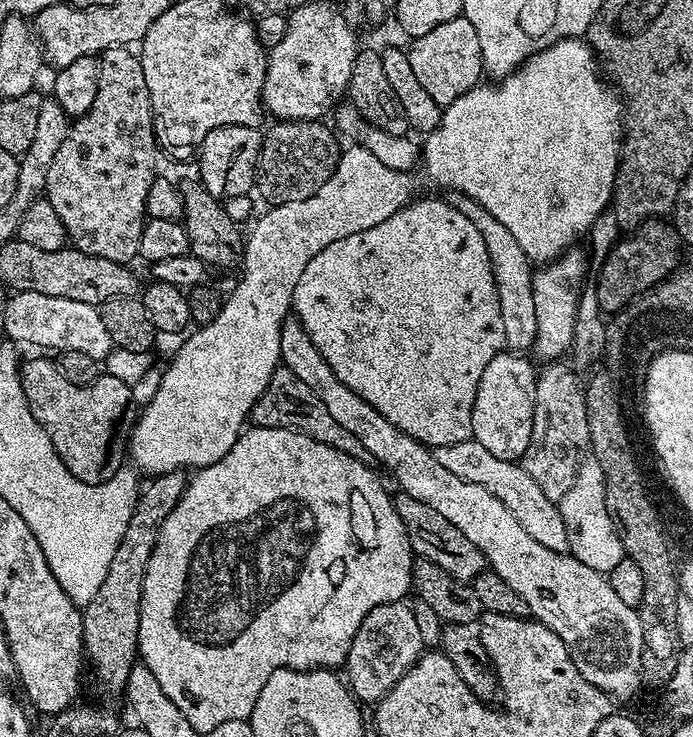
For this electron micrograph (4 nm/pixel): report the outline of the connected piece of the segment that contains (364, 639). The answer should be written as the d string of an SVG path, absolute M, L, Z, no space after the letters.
M407 603L374 606L374 610L370 610L370 614L362 618L362 626L358 626L358 634L354 634L350 642L342 672L357 701L372 706L396 685L402 674L406 674L416 665L424 651L422 637L418 632L417 623L414 622L414 614Z

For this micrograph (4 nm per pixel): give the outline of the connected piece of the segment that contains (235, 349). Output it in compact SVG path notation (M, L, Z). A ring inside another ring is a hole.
M358 142L348 147L341 151L334 174L326 178L318 194L302 198L302 202L273 204L267 209L268 213L253 226L252 237L249 235L244 245L244 277L221 303L218 318L209 324L199 325L196 333L192 337L189 335L175 356L167 361L162 374L162 386L158 386L158 394L154 394L154 398L150 398L150 402L139 409L140 417L133 428L131 425L130 439L126 444L131 463L141 473L148 472L149 477L154 477L192 467L199 470L218 462L218 458L222 458L230 446L234 446L244 431L253 406L266 390L276 368L281 367L280 331L293 311L294 290L310 258L326 250L330 242L370 230L370 226L386 222L390 214L412 203L414 193L408 172L399 172L386 166Z

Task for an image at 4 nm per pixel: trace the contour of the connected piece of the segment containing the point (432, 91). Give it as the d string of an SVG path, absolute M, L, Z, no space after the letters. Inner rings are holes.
M465 16L450 18L450 22L442 22L442 26L434 26L430 34L422 34L407 45L410 67L418 77L418 83L425 88L426 94L434 98L442 106L453 104L462 94L481 83L485 75L482 62L482 46L478 46L478 30L474 30L474 22Z

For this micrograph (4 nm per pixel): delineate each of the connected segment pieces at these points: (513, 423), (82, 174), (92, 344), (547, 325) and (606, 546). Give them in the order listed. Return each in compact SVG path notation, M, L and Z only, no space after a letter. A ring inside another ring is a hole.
M511 350L490 358L490 366L482 370L478 394L474 394L472 439L482 442L490 454L503 460L519 461L530 446L532 437L532 397L537 373L523 355Z
M131 47L108 48L105 52L99 53L100 73L98 74L98 92L95 95L94 104L84 116L77 116L71 121L66 142L58 149L58 154L54 154L54 163L46 174L46 186L44 196L54 206L54 211L58 213L58 218L62 218L62 226L66 226L71 247L82 250L91 256L98 258L110 258L110 262L128 264L132 259L140 256L140 243L142 242L142 230L146 223L146 209L148 206L148 195L150 186L156 180L158 169L156 169L156 152L158 156L158 145L156 143L156 132L152 129L152 103L150 102L150 90L146 90L146 74L142 74L142 62L139 55Z
M17 292L7 297L8 305L2 314L4 332L9 341L37 344L40 350L56 348L57 353L78 350L90 358L104 362L114 347L109 331L100 317L101 309L95 304L70 302L70 298L54 298L50 294Z
M569 250L555 260L545 263L544 268L532 278L534 286L534 310L538 314L538 334L534 352L544 358L560 358L572 346L576 311L579 306L580 289L586 273L586 256L583 251Z
M594 458L581 459L574 486L570 486L566 498L558 501L558 507L562 514L562 522L566 526L571 555L577 556L583 564L590 566L590 570L605 574L614 570L618 562L625 560L619 531L606 510L602 466L598 466Z

